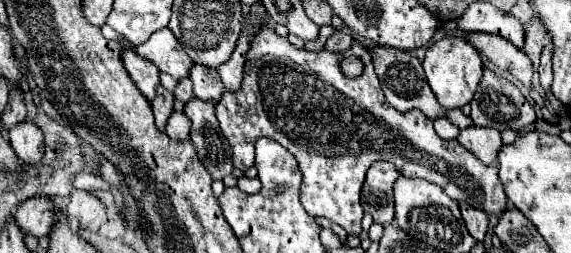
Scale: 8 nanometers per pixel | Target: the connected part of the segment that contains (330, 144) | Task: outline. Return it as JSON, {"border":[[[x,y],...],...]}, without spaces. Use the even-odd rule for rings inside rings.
{"border":[[[258,26],[258,30],[254,32],[254,38],[250,38],[250,50],[246,52],[246,66],[244,66],[244,80],[242,80],[242,86],[240,86],[238,92],[234,92],[234,94],[228,94],[228,92],[226,92],[226,94],[220,98],[220,102],[216,104],[216,118],[218,118],[218,122],[220,122],[220,128],[222,128],[224,138],[230,142],[230,148],[232,148],[232,162],[234,162],[234,166],[240,168],[242,172],[246,172],[248,168],[254,166],[254,142],[256,142],[258,138],[268,136],[268,138],[274,138],[276,142],[280,142],[284,148],[288,148],[288,150],[296,156],[296,160],[298,160],[298,164],[300,164],[300,170],[302,170],[302,176],[304,176],[302,188],[300,188],[300,198],[302,198],[304,210],[306,210],[312,218],[326,218],[326,220],[332,220],[332,222],[340,224],[348,234],[356,234],[356,236],[358,236],[358,234],[362,232],[362,224],[360,224],[360,222],[362,222],[364,210],[362,210],[362,206],[360,206],[360,188],[362,188],[362,184],[364,184],[366,170],[370,168],[372,162],[378,162],[378,160],[384,160],[384,162],[394,164],[396,170],[398,170],[402,176],[406,176],[406,178],[424,178],[424,180],[430,180],[430,182],[438,184],[452,200],[462,200],[462,202],[466,202],[466,204],[470,204],[470,206],[482,208],[486,214],[496,214],[496,216],[498,216],[498,214],[502,214],[504,208],[506,208],[506,194],[504,194],[502,182],[500,182],[500,178],[498,178],[498,166],[494,166],[494,164],[490,164],[490,166],[488,166],[488,164],[482,164],[470,150],[466,150],[464,146],[460,146],[458,140],[442,140],[442,138],[434,132],[432,120],[430,120],[428,116],[424,116],[420,110],[398,112],[396,108],[392,108],[392,106],[386,102],[384,92],[382,92],[382,88],[380,88],[380,82],[378,82],[378,76],[376,76],[376,72],[374,72],[372,54],[370,54],[368,46],[364,46],[364,42],[360,42],[360,40],[352,40],[352,46],[350,46],[348,50],[344,50],[344,52],[330,52],[330,50],[308,52],[308,50],[304,50],[304,48],[292,46],[286,38],[278,36],[278,34],[274,32],[274,28],[270,28],[270,26]],[[348,56],[358,56],[358,58],[364,62],[364,74],[362,74],[360,78],[356,78],[356,80],[346,78],[346,76],[342,74],[342,70],[340,70],[340,64],[338,64],[338,62],[340,62],[342,58],[348,58]]]}

